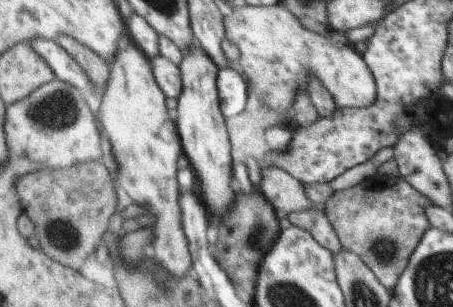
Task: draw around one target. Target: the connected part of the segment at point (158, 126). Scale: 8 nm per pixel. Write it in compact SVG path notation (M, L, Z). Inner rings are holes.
M131 38L123 48L118 48L113 58L108 61L111 67L111 76L107 81L107 87L100 102L100 115L98 119L104 123L104 131L114 145L116 157L120 161L120 173L118 173L118 185L126 189L136 203L148 207L152 215L156 215L156 241L154 241L154 261L162 263L170 273L186 273L192 265L190 257L190 241L182 229L180 221L180 205L178 205L178 157L184 153L183 141L177 123L170 117L168 105L166 105L167 94L156 81L151 59L145 51L138 47Z

